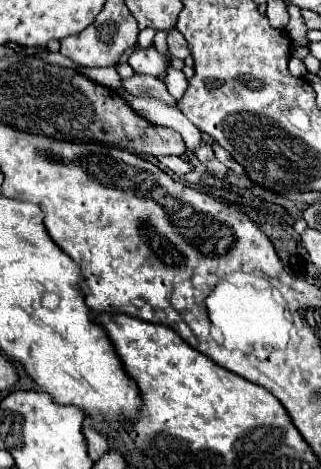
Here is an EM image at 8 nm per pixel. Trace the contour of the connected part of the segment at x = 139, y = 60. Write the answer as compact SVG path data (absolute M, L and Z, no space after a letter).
M154 45L150 49L138 49L138 51L134 51L130 55L128 63L132 65L132 69L136 73L146 73L146 75L154 75L154 77L158 77L164 71L164 67L166 67L164 57L156 51Z

